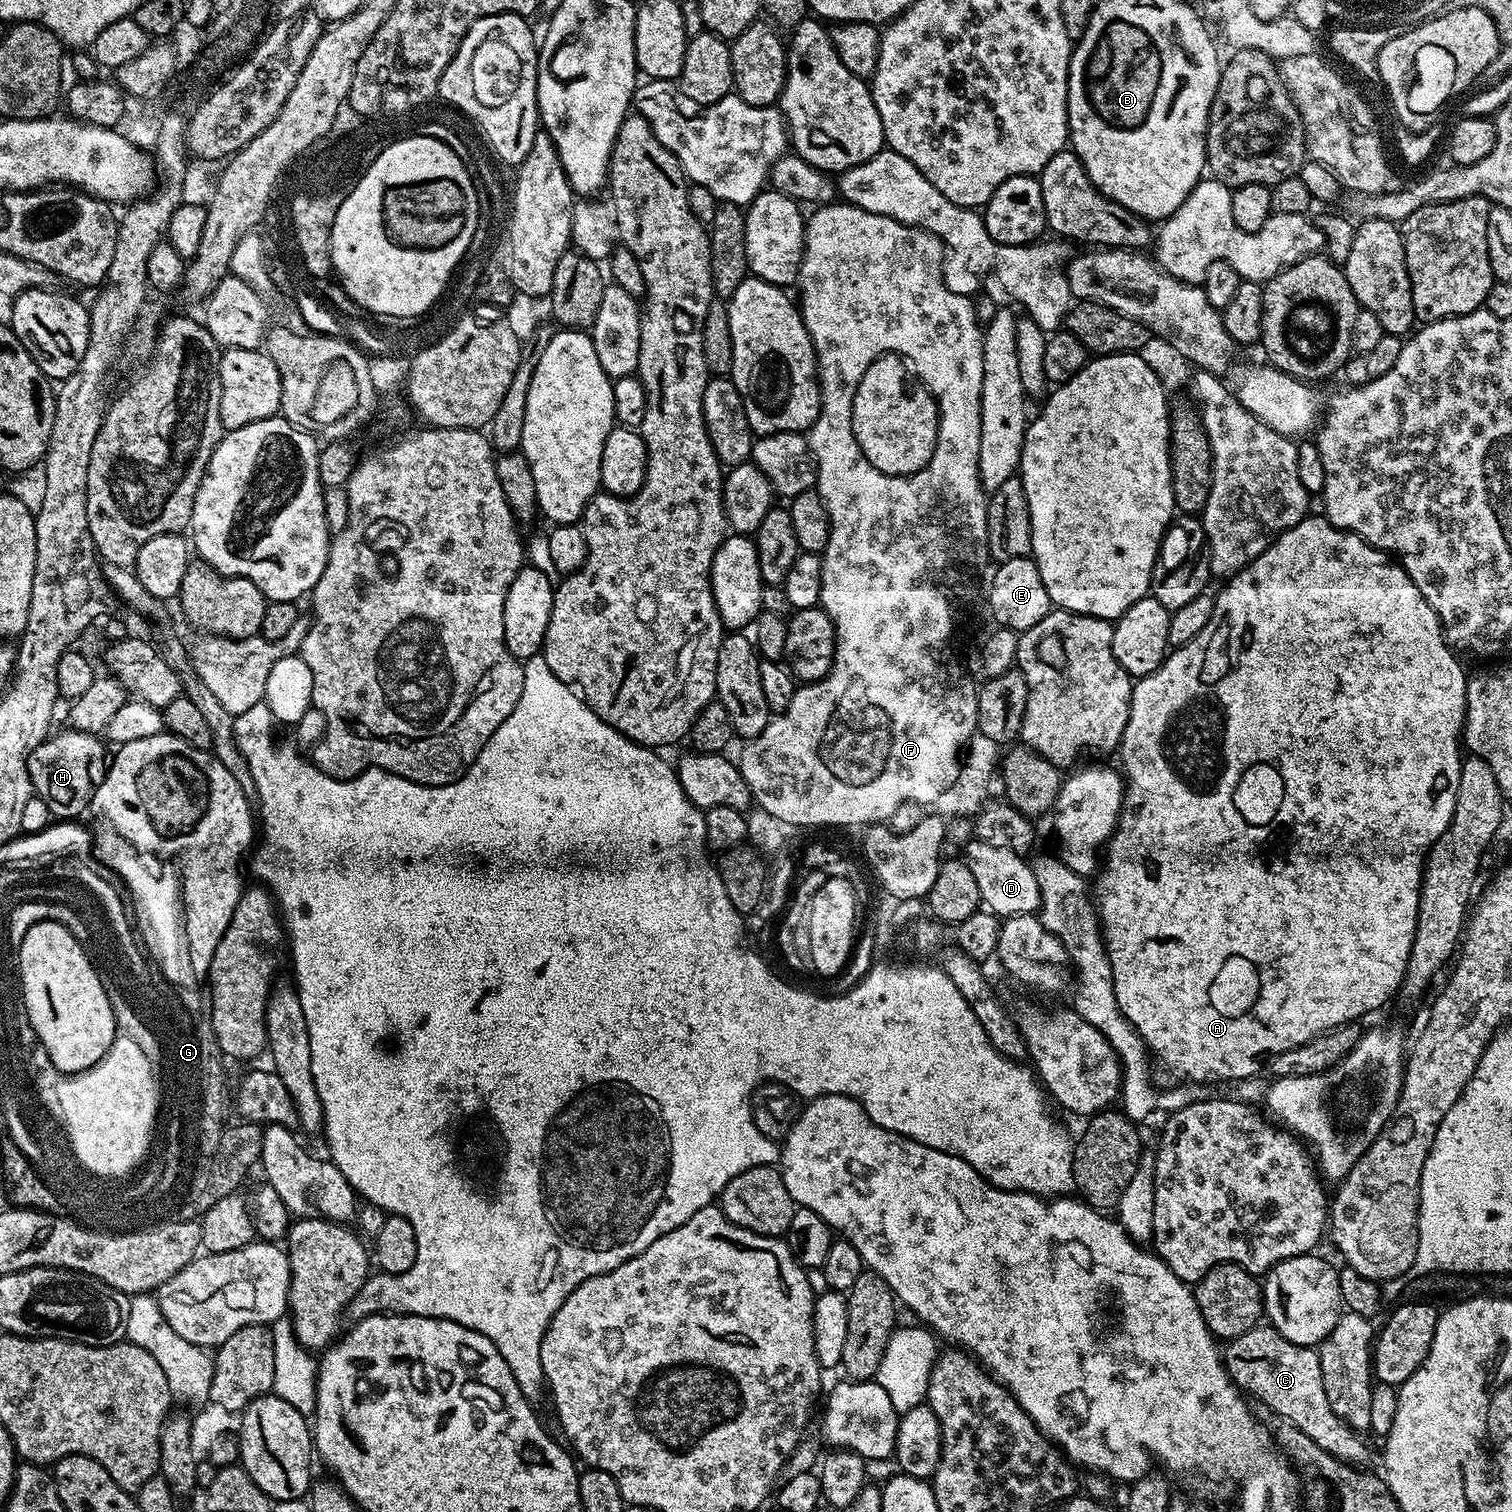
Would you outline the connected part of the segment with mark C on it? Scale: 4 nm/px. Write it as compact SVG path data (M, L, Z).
M1255 1326L1240 1337L1227 1341L1222 1359L1228 1377L1241 1393L1264 1404L1283 1423L1298 1426L1306 1438L1318 1442L1318 1446L1334 1458L1353 1466L1367 1465L1364 1463L1371 1458L1372 1452L1364 1441L1365 1437L1330 1410L1326 1386L1322 1386L1320 1353L1315 1347L1290 1342L1271 1326Z

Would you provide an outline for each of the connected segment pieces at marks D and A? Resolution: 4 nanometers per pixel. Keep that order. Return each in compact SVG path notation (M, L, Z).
M977 838L970 840L964 848L962 859L966 866L970 866L970 874L974 874L981 905L1001 918L1039 913L1040 887L1036 871L1032 869L1031 863L1014 850L994 846L989 841Z
M1307 515L1307 516L1305 516L1305 517L1304 517L1304 520L1303 520L1303 521L1302 521L1302 522L1298 522L1298 523L1297 523L1297 524L1296 524L1296 525L1294 525L1294 526L1293 526L1293 527L1292 527L1292 528L1287 528L1287 529L1286 529L1286 530L1285 530L1285 532L1283 532L1283 533L1282 533L1282 534L1281 534L1281 536L1278 536L1278 537L1276 537L1276 539L1275 539L1275 540L1273 540L1273 541L1272 541L1272 543L1271 543L1271 544L1269 544L1269 545L1268 545L1268 548L1267 548L1267 549L1266 549L1266 550L1265 550L1265 552L1263 552L1263 553L1262 553L1262 554L1258 554L1258 555L1257 555L1257 556L1256 556L1256 557L1255 557L1255 558L1253 558L1253 559L1252 559L1252 561L1251 561L1251 562L1250 562L1250 563L1249 563L1249 564L1247 564L1247 566L1246 566L1246 567L1244 567L1244 568L1243 568L1243 569L1242 569L1242 570L1241 570L1241 572L1238 572L1238 573L1236 573L1236 575L1235 575L1235 576L1233 576L1233 577L1231 577L1231 579L1229 579L1229 580L1228 580L1228 581L1227 581L1227 583L1225 583L1225 584L1228 584L1228 585L1226 585L1226 586L1225 586L1225 588L1224 588L1224 589L1222 589L1222 590L1221 590L1221 592L1219 592L1219 591L1217 591L1217 592L1216 592L1216 593L1215 593L1215 597L1216 597L1216 605L1215 605L1215 606L1214 606L1214 614L1210 614L1210 622L1206 622L1206 626L1205 626L1205 628L1204 628L1204 629L1202 629L1202 634L1198 634L1198 638L1194 638L1194 639L1193 639L1193 640L1191 640L1191 641L1190 641L1190 642L1186 642L1186 646L1182 646L1182 647L1181 647L1181 648L1174 648L1174 649L1171 649L1171 651L1169 651L1169 652L1168 652L1168 653L1167 653L1167 655L1165 655L1165 658L1164 658L1164 663L1163 663L1163 664L1161 664L1161 666L1160 666L1160 668L1159 668L1159 669L1158 669L1158 670L1154 670L1154 671L1153 671L1153 672L1152 672L1152 673L1151 673L1151 674L1149 674L1149 675L1148 675L1148 676L1141 676L1141 677L1139 677L1139 679L1137 679L1137 680L1136 680L1136 681L1135 681L1135 683L1133 683L1133 685L1132 685L1132 701L1131 701L1131 702L1130 702L1130 714L1129 714L1129 715L1128 715L1128 721L1127 721L1127 722L1126 722L1126 730L1125 730L1125 731L1124 731L1124 736L1123 736L1123 738L1121 738L1121 740L1120 740L1120 746L1119 746L1119 749L1118 749L1118 757L1119 757L1119 756L1120 756L1120 760L1121 760L1121 762L1122 762L1122 763L1124 763L1124 768L1123 768L1123 767L1122 767L1122 772L1123 772L1123 775L1124 775L1124 776L1125 776L1125 777L1126 777L1126 787L1125 787L1125 789L1124 789L1124 806L1123 806L1123 808L1121 808L1121 809L1120 809L1120 821L1119 821L1119 822L1118 822L1118 823L1116 823L1116 831L1115 831L1115 832L1113 832L1113 834L1112 834L1112 839L1111 839L1111 840L1109 840L1109 841L1108 841L1108 843L1107 843L1107 845L1106 845L1106 853L1107 853L1107 852L1108 852L1108 861L1106 861L1106 862L1105 862L1105 864L1104 864L1104 861L1103 861L1103 864L1102 864L1102 867L1101 867L1101 868L1100 868L1100 869L1099 869L1099 872L1098 872L1098 875L1097 875L1097 876L1096 876L1096 877L1095 877L1095 880L1096 880L1096 879L1097 879L1097 880L1096 880L1096 892L1095 892L1095 888L1094 888L1094 907L1095 907L1095 909L1096 909L1096 911L1097 911L1097 913L1098 913L1098 915L1099 915L1099 918L1100 918L1100 927L1101 927L1101 929L1102 929L1102 935L1103 935L1103 938L1104 938L1104 943L1105 943L1105 945L1106 945L1106 947L1107 947L1107 950L1108 950L1108 961L1109 961L1109 962L1110 962L1110 966L1111 966L1111 967L1112 967L1112 985L1113 985L1113 986L1114 986L1114 994L1115 994L1115 995L1116 995L1116 1001L1117 1001L1117 1002L1118 1002L1118 1006L1119 1006L1119 1007L1120 1007L1120 1009L1121 1009L1121 1010L1122 1010L1122 1014L1123 1014L1123 1015L1124 1015L1124 1016L1125 1016L1125 1017L1126 1017L1126 1019L1128 1019L1128 1021L1129 1021L1129 1022L1130 1022L1130 1023L1131 1023L1131 1024L1132 1024L1132 1025L1133 1025L1133 1026L1134 1026L1134 1030L1135 1030L1135 1031L1136 1031L1136 1033L1137 1033L1137 1034L1138 1034L1138 1035L1139 1035L1139 1036L1140 1036L1140 1037L1141 1037L1141 1038L1143 1038L1143 1040L1144 1040L1144 1044L1145 1044L1145 1045L1146 1045L1146 1046L1147 1046L1147 1047L1148 1047L1148 1051L1149 1051L1149 1053L1152 1053L1152 1054L1154 1054L1154 1056L1155 1056L1155 1059L1156 1059L1156 1056L1157 1056L1157 1058L1158 1058L1158 1059L1160 1059L1160 1060L1161 1060L1161 1062L1162 1062L1162 1063L1164 1063L1164 1068L1165 1068L1165 1070L1166 1070L1166 1071L1168 1071L1168 1072L1169 1072L1169 1074L1170 1074L1170 1075L1172 1075L1172 1076L1173 1076L1173 1078L1174 1078L1174 1079L1176 1079L1176 1080L1173 1080L1173 1081L1176 1081L1176 1082L1195 1082L1195 1083L1196 1083L1196 1084L1197 1084L1197 1085L1200 1085L1200 1086L1204 1086L1204 1085L1208 1085L1208 1084L1212 1084L1212 1083L1214 1083L1214 1082L1215 1082L1215 1080L1240 1080L1240 1082L1246 1082L1246 1081L1248 1081L1248 1079L1249 1079L1249 1078L1251 1078L1251 1076L1254 1076L1254 1075L1257 1075L1257 1073L1259 1073L1259 1072L1260 1072L1260 1071L1261 1071L1261 1069L1262 1069L1262 1068L1260 1068L1260 1067L1262 1067L1262 1066L1263 1066L1263 1064L1264 1064L1264 1067L1265 1067L1265 1064L1266 1064L1266 1061L1267 1061L1267 1060L1268 1060L1268 1059L1269 1059L1269 1058L1271 1058L1271 1057L1274 1057L1274 1056L1277 1056L1277 1055L1278 1055L1278 1054L1282 1054L1282 1053L1283 1053L1283 1052L1285 1052L1285 1051L1286 1051L1286 1050L1290 1050L1290 1049L1291 1049L1291 1048L1297 1048L1297 1047L1298 1047L1298 1046L1302 1046L1302 1045L1303 1045L1303 1044L1305 1044L1305 1043L1306 1043L1306 1042L1310 1042L1310 1041L1311 1041L1311 1040L1312 1040L1312 1039L1314 1039L1314 1037L1316 1037L1316 1036L1318 1036L1318 1035L1320 1035L1320 1033L1321 1033L1321 1032L1327 1032L1327 1031L1329 1031L1329 1030L1331 1030L1331 1029L1333 1029L1333 1028L1338 1028L1338 1027L1341 1027L1341 1026L1343 1026L1343 1025L1345 1025L1345 1024L1350 1024L1350 1023L1353 1023L1353 1022L1356 1022L1356 1021L1359 1021L1359 1019L1358 1019L1358 1018L1359 1018L1359 1016L1364 1016L1364 1015L1366 1015L1366 1014L1367 1014L1367 1012L1368 1012L1368 1008L1380 1008L1380 1007L1382 1007L1382 1006L1383 1006L1383 1004L1384 1004L1384 1003L1386 1003L1386 1002L1387 1002L1387 1000L1388 1000L1388 999L1390 999L1390 998L1391 998L1391 996L1393 996L1393 997L1395 997L1395 996L1396 996L1396 995L1397 995L1397 993L1399 993L1399 991L1400 991L1400 983L1401 983L1401 982L1402 982L1402 978L1403 978L1403 977L1404 977L1404 971L1405 971L1405 970L1406 970L1406 962L1407 962L1407 961L1408 961L1408 959L1409 959L1409 958L1410 958L1410 946L1411 946L1411 945L1412 945L1412 943L1413 943L1413 942L1414 942L1414 930L1415 930L1415 929L1416 929L1416 923L1417 923L1417 922L1418 922L1418 902L1419 902L1419 901L1420 901L1420 883L1421 883L1421 882L1423 882L1423 881L1424 881L1424 861L1425 861L1425 859L1426 859L1426 857L1427 857L1427 855L1428 855L1428 849L1429 849L1429 848L1431 848L1431 846L1432 846L1432 844L1433 844L1433 842L1434 842L1434 841L1436 841L1436 839L1437 839L1437 838L1439 838L1439 836L1440 836L1440 835L1442 835L1442 834L1443 834L1443 832L1444 832L1444 831L1445 831L1445 830L1446 830L1446 826L1450 826L1450 822L1451 822L1451 821L1452 821L1452 815L1453 815L1453 814L1454 814L1454 806L1455 806L1455 805L1456 805L1456 795L1457 795L1457 794L1458 794L1458 778L1459 778L1459 777L1460 777L1460 766L1461 766L1461 763L1462 763L1462 755L1461 755L1461 756L1460 756L1460 752L1461 752L1461 753L1462 753L1462 729L1463 729L1463 727L1464 727L1464 712L1465 712L1465 710L1467 710L1467 708L1468 708L1468 707L1467 707L1467 706L1466 706L1466 690L1467 690L1467 689L1468 689L1468 676L1467 676L1467 675L1466 675L1466 671L1465 671L1465 672L1464 672L1464 668L1463 668L1463 666L1462 666L1462 665L1460 665L1460 664L1459 664L1459 662L1458 662L1458 661L1456 661L1456 659L1458 659L1458 656L1457 656L1457 653L1456 653L1456 652L1455 652L1455 651L1453 651L1453 649L1451 649L1451 648L1449 648L1449 646L1448 646L1448 642L1447 642L1447 640L1445 640L1445 638L1444 638L1444 634L1443 634L1443 631L1442 631L1442 625L1441 625L1441 622L1440 622L1440 620L1439 620L1439 618L1438 618L1438 617L1437 617L1437 616L1436 616L1436 611L1435 611L1435 610L1433 610L1433 609L1432 609L1432 607L1431 607L1431 606L1429 606L1429 604L1428 604L1428 603L1427 603L1427 602L1426 602L1426 598L1425 598L1425 597L1424 597L1424 595L1423 595L1423 594L1421 594L1421 592L1420 592L1420 591L1419 591L1419 590L1418 590L1418 586L1414 586L1414 582L1413 582L1413 581L1412 581L1412 580L1411 580L1411 579L1410 579L1410 578L1409 578L1409 577L1408 577L1408 575L1407 575L1407 574L1406 574L1406 570L1405 570L1405 569L1404 569L1404 568L1401 568L1401 567L1400 567L1400 565L1399 565L1399 563L1396 563L1396 562L1393 562L1393 561L1392 561L1392 560L1391 560L1391 559L1390 559L1390 556L1389 556L1389 553L1387 553L1387 552L1381 552L1381 551L1380 551L1380 549L1379 549L1379 548L1376 548L1376 547L1374 547L1374 546L1373 546L1373 544L1368 544L1368 543L1367 543L1367 542L1366 542L1366 541L1365 541L1365 540L1364 540L1364 539L1363 539L1363 538L1361 538L1361 536L1355 536L1355 534L1353 534L1353 533L1352 533L1352 532L1344 532L1344 531L1342 531L1342 530L1341 530L1341 528L1336 528L1336 527L1334 527L1334 525L1333 525L1333 524L1332 524L1332 523L1330 523L1330 521L1328 521L1328 520L1327 520L1327 519L1326 519L1326 518L1325 518L1325 517L1324 517L1324 516L1309 516L1309 515Z

